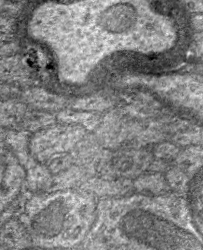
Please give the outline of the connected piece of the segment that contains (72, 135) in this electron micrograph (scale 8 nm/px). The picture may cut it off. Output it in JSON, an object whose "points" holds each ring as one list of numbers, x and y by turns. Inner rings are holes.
{"points":[[56,123,33,133,29,141,31,155,47,164,55,156,72,152,88,131,80,124]]}

